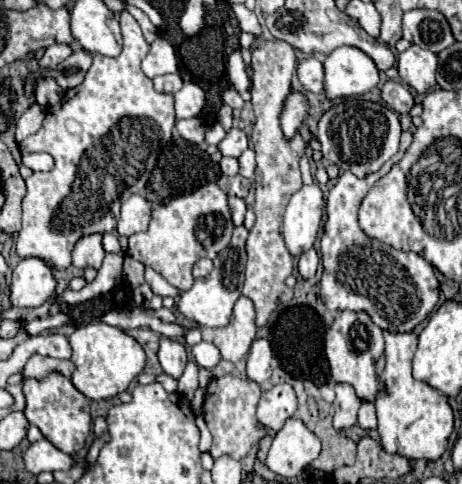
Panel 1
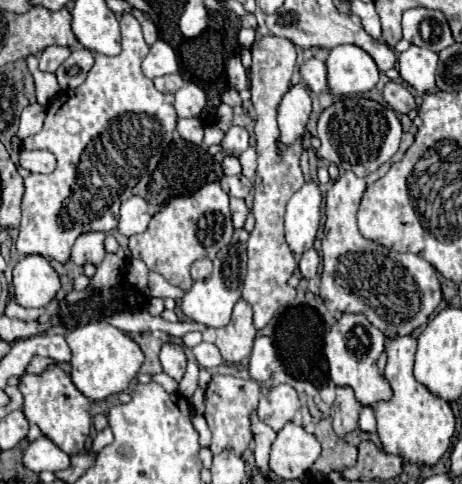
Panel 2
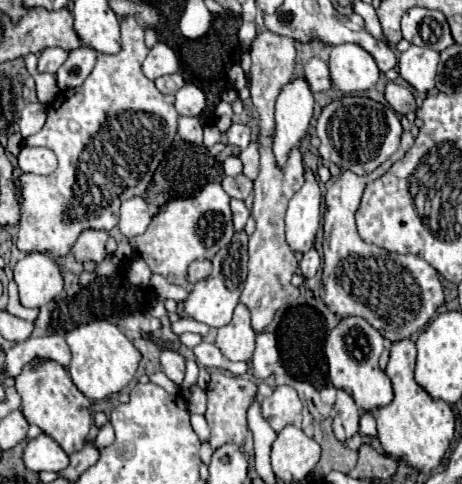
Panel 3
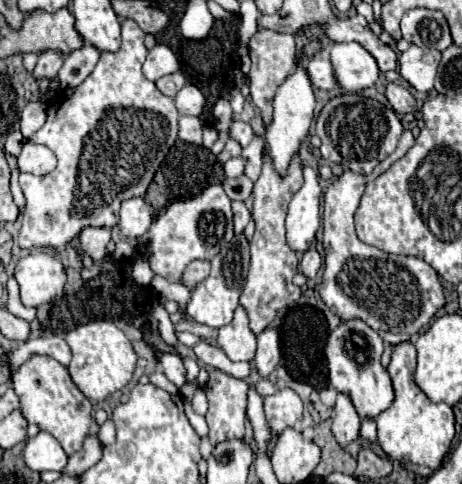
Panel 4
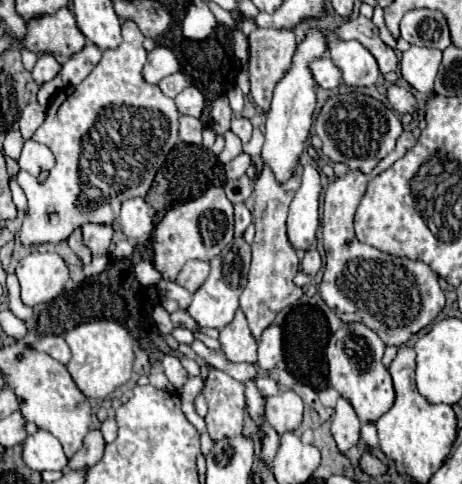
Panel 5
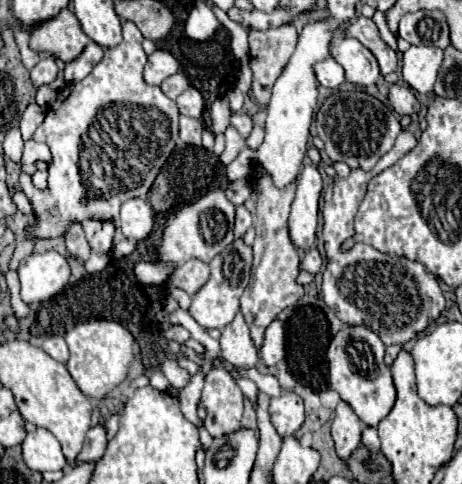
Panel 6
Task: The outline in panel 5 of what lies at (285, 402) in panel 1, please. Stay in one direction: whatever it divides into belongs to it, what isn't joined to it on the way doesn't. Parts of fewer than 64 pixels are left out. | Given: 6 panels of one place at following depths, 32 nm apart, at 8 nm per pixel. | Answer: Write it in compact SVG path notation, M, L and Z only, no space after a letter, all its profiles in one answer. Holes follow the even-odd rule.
M292 390L270 396L266 402L266 418L278 434L294 432L302 424L302 412L302 398Z

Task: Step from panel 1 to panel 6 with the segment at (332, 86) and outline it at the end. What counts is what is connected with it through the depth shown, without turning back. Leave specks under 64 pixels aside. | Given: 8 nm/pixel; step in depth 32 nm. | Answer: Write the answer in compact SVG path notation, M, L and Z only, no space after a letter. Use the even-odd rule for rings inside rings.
M336 30L332 38L330 54L346 70L348 82L358 84L358 86L376 84L380 76L376 58L358 40L352 40L350 36L344 36L342 30Z

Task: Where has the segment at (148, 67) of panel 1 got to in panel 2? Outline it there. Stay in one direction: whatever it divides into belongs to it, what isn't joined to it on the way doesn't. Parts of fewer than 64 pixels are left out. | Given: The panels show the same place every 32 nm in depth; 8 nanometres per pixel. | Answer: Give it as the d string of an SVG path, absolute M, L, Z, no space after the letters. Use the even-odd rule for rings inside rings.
M158 40L152 48L150 54L144 58L142 62L142 72L148 78L158 78L158 76L166 76L166 74L174 74L179 71L179 63L174 50L170 44L166 44L164 40Z

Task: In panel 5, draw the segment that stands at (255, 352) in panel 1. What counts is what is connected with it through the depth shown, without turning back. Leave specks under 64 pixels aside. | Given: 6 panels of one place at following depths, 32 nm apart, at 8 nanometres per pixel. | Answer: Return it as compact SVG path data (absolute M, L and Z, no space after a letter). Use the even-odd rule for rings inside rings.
M272 324L264 330L262 340L258 344L258 366L262 368L262 372L270 372L282 358L282 326Z

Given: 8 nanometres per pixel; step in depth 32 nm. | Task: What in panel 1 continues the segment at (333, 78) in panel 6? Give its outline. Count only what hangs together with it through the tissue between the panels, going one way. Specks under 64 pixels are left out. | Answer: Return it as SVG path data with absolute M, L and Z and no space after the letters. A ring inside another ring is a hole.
M306 58L298 64L298 78L308 92L324 92L324 66L316 58Z

